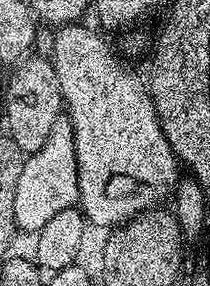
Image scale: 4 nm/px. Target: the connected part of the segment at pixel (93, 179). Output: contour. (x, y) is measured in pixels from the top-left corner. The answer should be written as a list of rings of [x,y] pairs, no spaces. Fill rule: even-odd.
[[[76,23],[73,25],[61,25],[54,30],[51,38],[51,65],[57,71],[57,83],[59,90],[63,96],[63,107],[65,116],[71,122],[73,127],[73,139],[75,140],[75,154],[77,155],[77,183],[79,184],[79,203],[78,208],[83,210],[84,217],[92,226],[107,225],[106,227],[114,227],[122,225],[124,221],[130,221],[131,218],[136,217],[139,213],[144,213],[147,209],[156,208],[160,203],[172,196],[175,188],[175,182],[180,180],[181,166],[179,161],[175,158],[175,153],[171,149],[169,139],[165,139],[165,135],[161,131],[161,123],[155,114],[153,107],[153,99],[149,92],[148,86],[118,57],[117,54],[111,50],[111,45],[102,37],[102,32],[94,33],[93,30],[87,26],[87,23]]]

